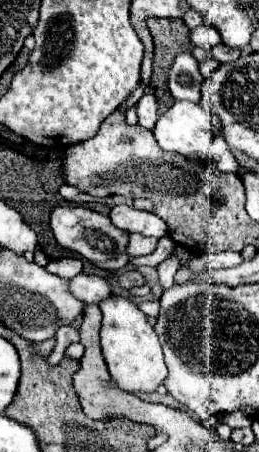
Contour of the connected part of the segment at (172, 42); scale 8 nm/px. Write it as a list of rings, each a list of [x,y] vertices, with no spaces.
[[[150,18],[148,20],[150,34],[154,38],[154,74],[148,84],[148,92],[156,96],[160,112],[166,112],[172,104],[174,98],[170,96],[168,90],[168,70],[180,52],[190,52],[190,30],[186,24],[176,18]]]

